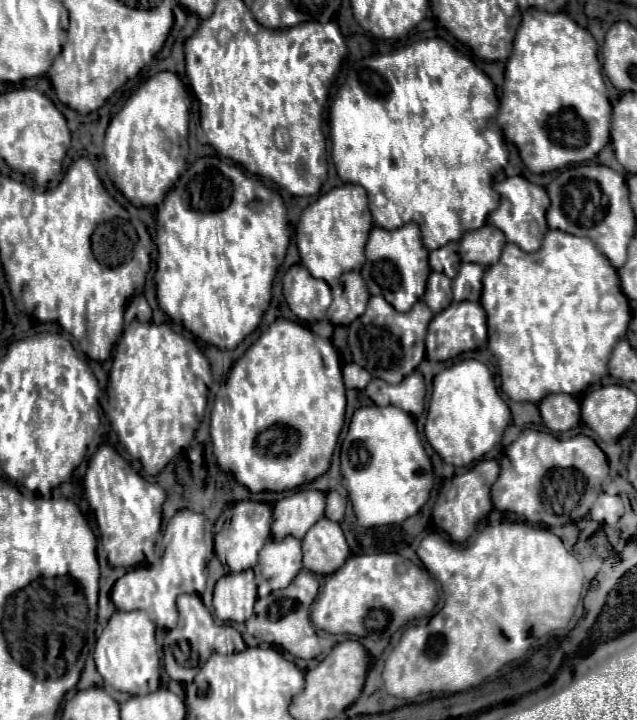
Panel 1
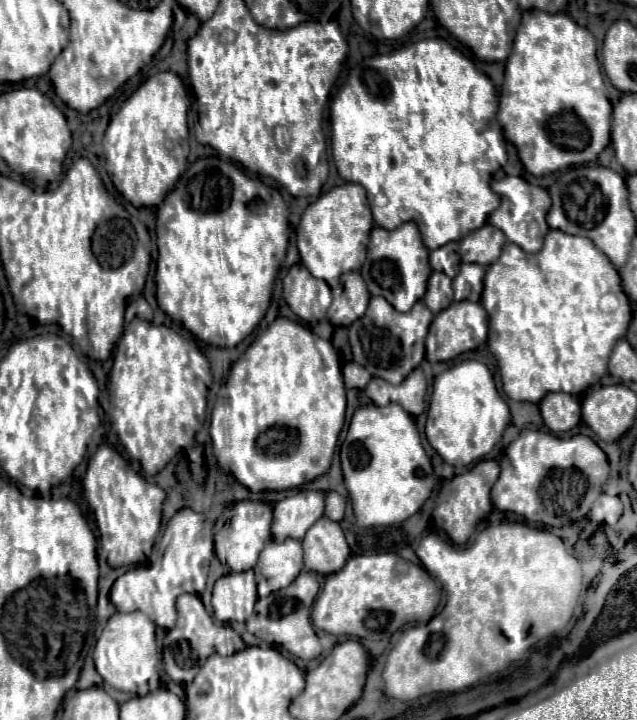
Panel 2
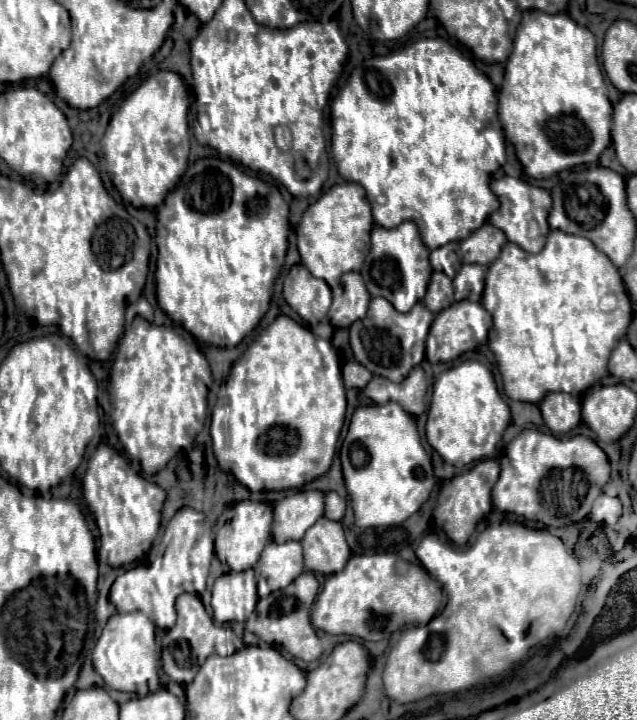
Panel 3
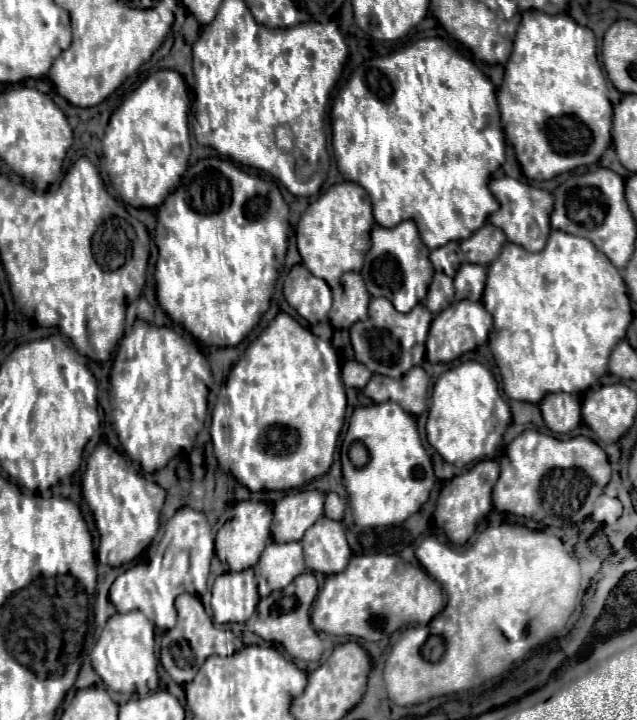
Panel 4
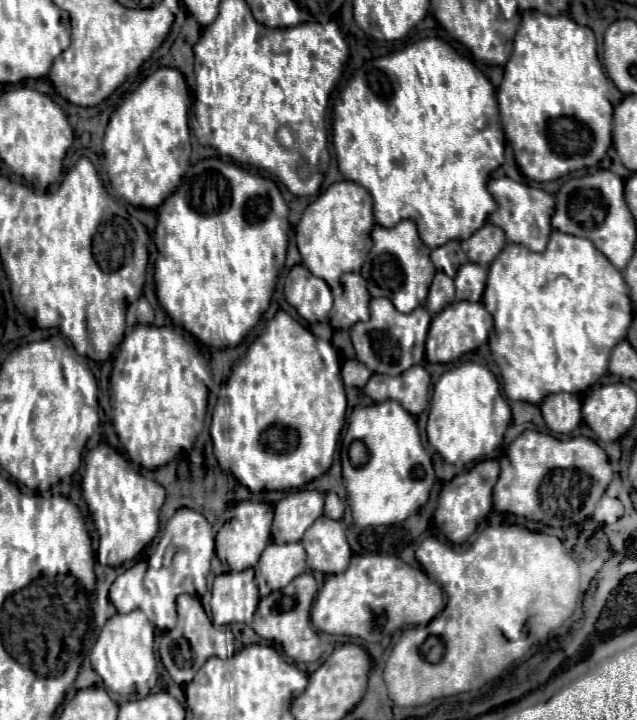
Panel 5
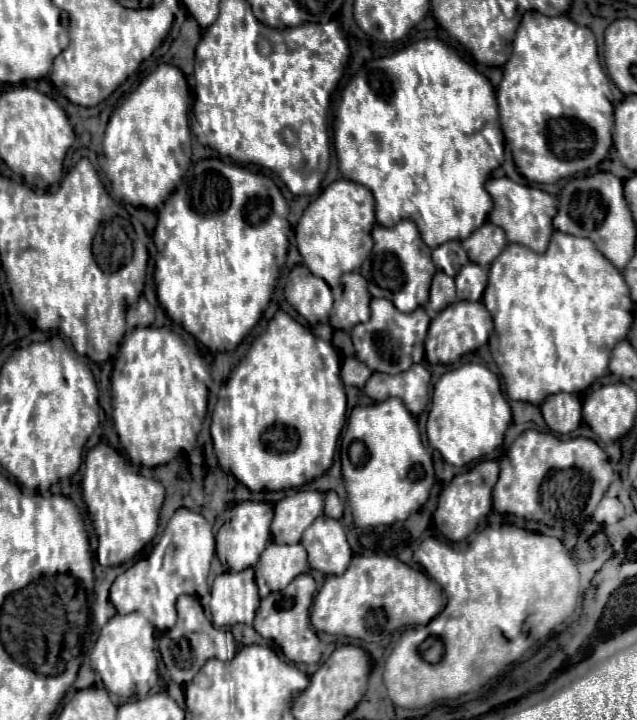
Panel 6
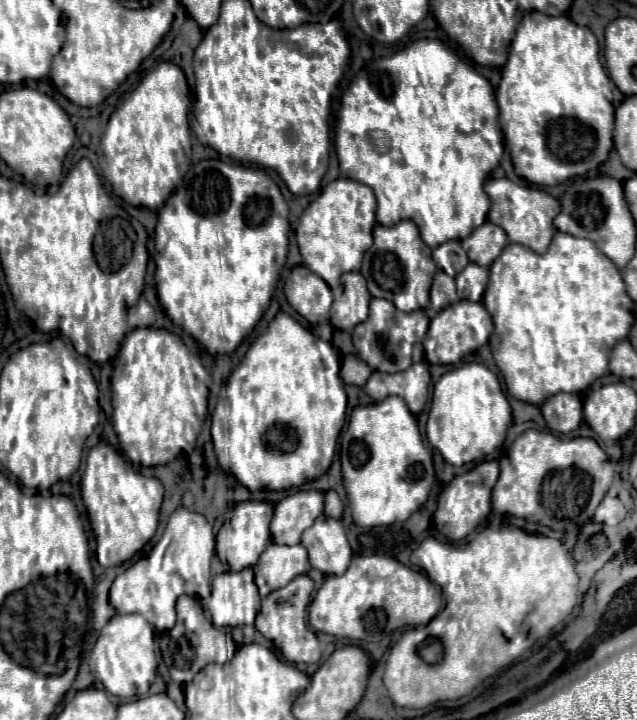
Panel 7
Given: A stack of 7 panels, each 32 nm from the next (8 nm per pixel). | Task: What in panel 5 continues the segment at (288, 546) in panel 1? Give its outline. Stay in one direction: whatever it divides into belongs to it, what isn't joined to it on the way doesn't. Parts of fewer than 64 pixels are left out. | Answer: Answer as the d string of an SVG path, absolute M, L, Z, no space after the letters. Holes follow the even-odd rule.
M300 542L296 544L268 544L264 550L264 572L262 572L262 556L258 562L260 574L272 590L286 588L298 574L306 572L306 552Z

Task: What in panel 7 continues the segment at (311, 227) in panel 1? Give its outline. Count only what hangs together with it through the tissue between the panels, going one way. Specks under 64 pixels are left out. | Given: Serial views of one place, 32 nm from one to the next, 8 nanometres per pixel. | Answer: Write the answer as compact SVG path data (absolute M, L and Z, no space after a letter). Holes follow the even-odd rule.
M336 178L330 184L324 186L322 194L310 202L310 206L302 212L300 222L296 226L296 240L300 254L304 258L304 264L308 270L312 270L316 276L320 276L334 294L340 294L340 276L344 272L354 272L360 270L364 252L372 246L372 230L376 224L376 198L370 186L356 182L352 178Z

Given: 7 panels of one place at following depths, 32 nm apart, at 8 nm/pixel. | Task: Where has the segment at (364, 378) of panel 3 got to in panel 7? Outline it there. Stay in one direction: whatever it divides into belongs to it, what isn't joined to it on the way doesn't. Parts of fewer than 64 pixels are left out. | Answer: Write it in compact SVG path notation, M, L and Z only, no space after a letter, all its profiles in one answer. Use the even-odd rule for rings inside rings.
M354 354L344 356L342 368L340 368L340 376L342 376L344 384L364 386L366 380L370 378L370 374L372 374L372 368L368 368L368 364L364 364L364 360L360 360Z

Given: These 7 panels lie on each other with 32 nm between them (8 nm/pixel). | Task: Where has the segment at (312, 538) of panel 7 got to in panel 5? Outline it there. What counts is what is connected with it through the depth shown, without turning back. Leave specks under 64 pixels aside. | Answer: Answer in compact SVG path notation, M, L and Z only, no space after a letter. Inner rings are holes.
M320 516L302 536L302 546L308 554L306 562L312 570L324 574L340 574L348 568L352 556L344 528L338 520Z

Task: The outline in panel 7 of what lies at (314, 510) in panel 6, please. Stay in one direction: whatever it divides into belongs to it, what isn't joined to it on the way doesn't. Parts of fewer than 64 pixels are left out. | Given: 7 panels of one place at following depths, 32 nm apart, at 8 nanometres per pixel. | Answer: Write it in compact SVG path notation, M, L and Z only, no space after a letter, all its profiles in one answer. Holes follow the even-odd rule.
M318 490L296 492L282 498L276 504L276 512L270 524L272 540L276 544L294 546L300 542L300 536L306 528L314 524L324 512L324 494Z

